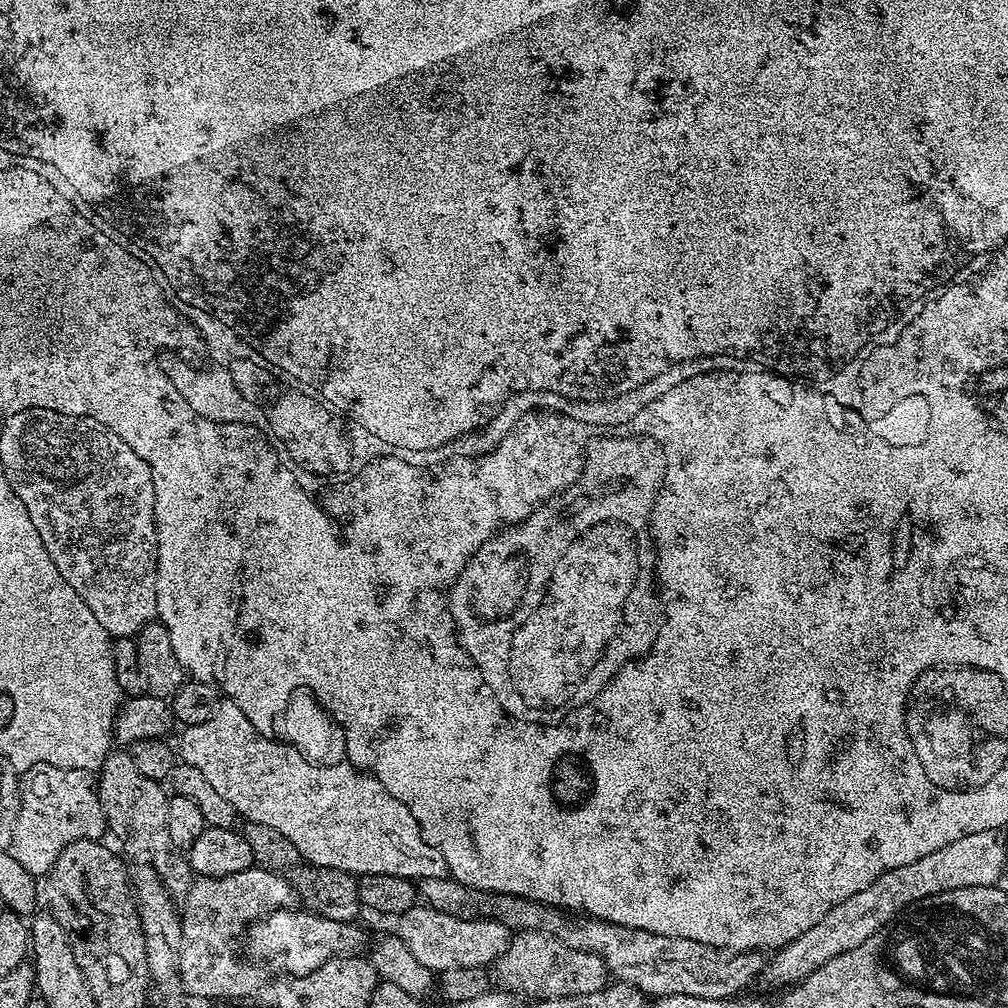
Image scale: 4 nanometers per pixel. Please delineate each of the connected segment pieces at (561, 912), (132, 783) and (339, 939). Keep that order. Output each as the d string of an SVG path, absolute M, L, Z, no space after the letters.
M449 875L419 881L418 896L427 907L442 914L498 918L517 933L545 932L566 942L566 946L574 946L574 950L598 954L598 958L602 958L609 973L619 983L634 986L648 998L674 994L690 994L694 998L715 1000L736 998L751 980L755 981L759 977L766 963L763 952L725 952L723 948L694 942L690 938L670 938L666 934L650 934L650 930L618 926L605 920L577 918L563 908L551 908L536 900L467 888Z
M112 750L99 768L98 791L107 831L113 832L134 855L140 856L136 858L143 858L151 864L173 898L187 896L192 889L194 873L187 859L170 842L170 829L166 822L169 789L161 781L142 774L142 770L134 766L131 751Z
M281 910L279 912L270 912L267 916L260 917L255 924L251 925L246 932L246 940L248 936L248 952L247 955L253 961L260 960L277 960L285 969L283 970L289 976L305 976L314 970L318 970L318 966L322 966L326 962L330 962L333 956L341 956L342 958L350 958L351 956L364 956L369 951L370 939L359 928L356 922L334 922L334 918L322 918L314 912L307 910L299 910L300 912L292 912L293 910Z

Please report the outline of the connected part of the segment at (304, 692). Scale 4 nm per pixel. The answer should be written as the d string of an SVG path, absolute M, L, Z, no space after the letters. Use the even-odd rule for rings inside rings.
M295 686L287 693L283 703L275 707L273 717L267 727L258 729L262 738L282 740L304 753L307 760L313 762L336 762L346 757L346 732L340 718L324 704L319 692L313 686ZM286 699L296 704L288 704Z

